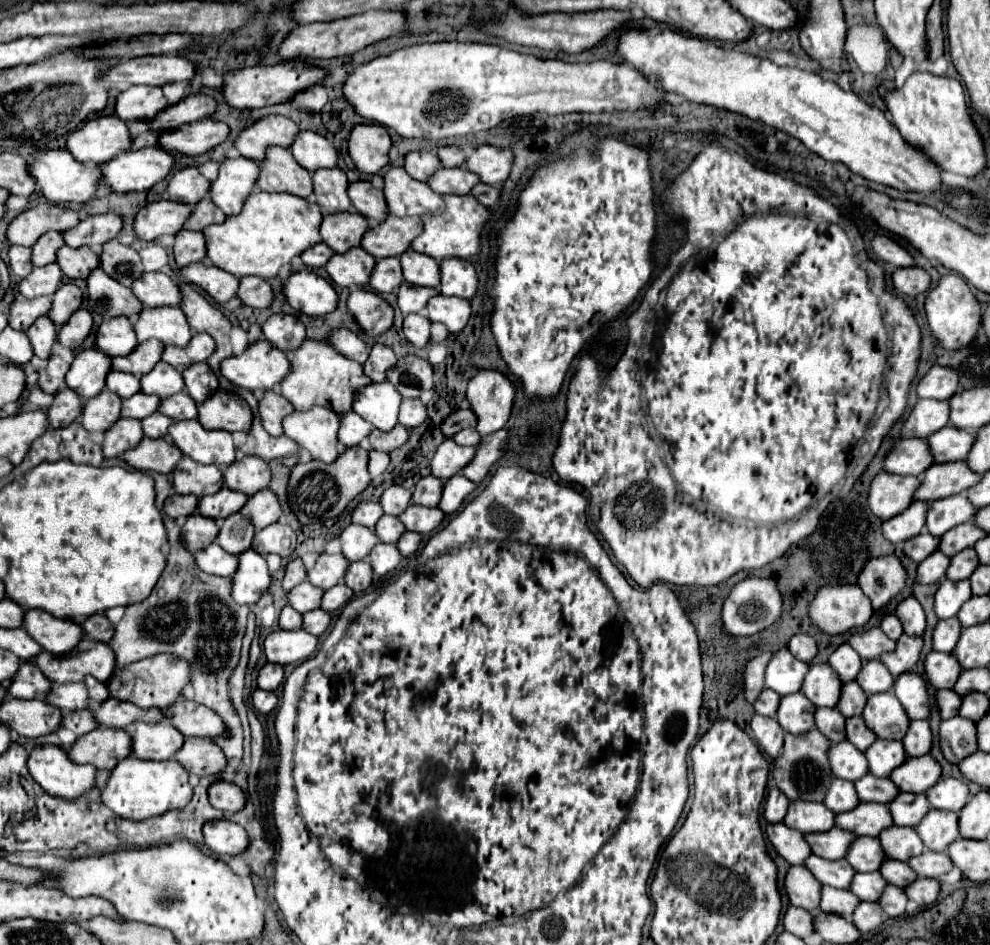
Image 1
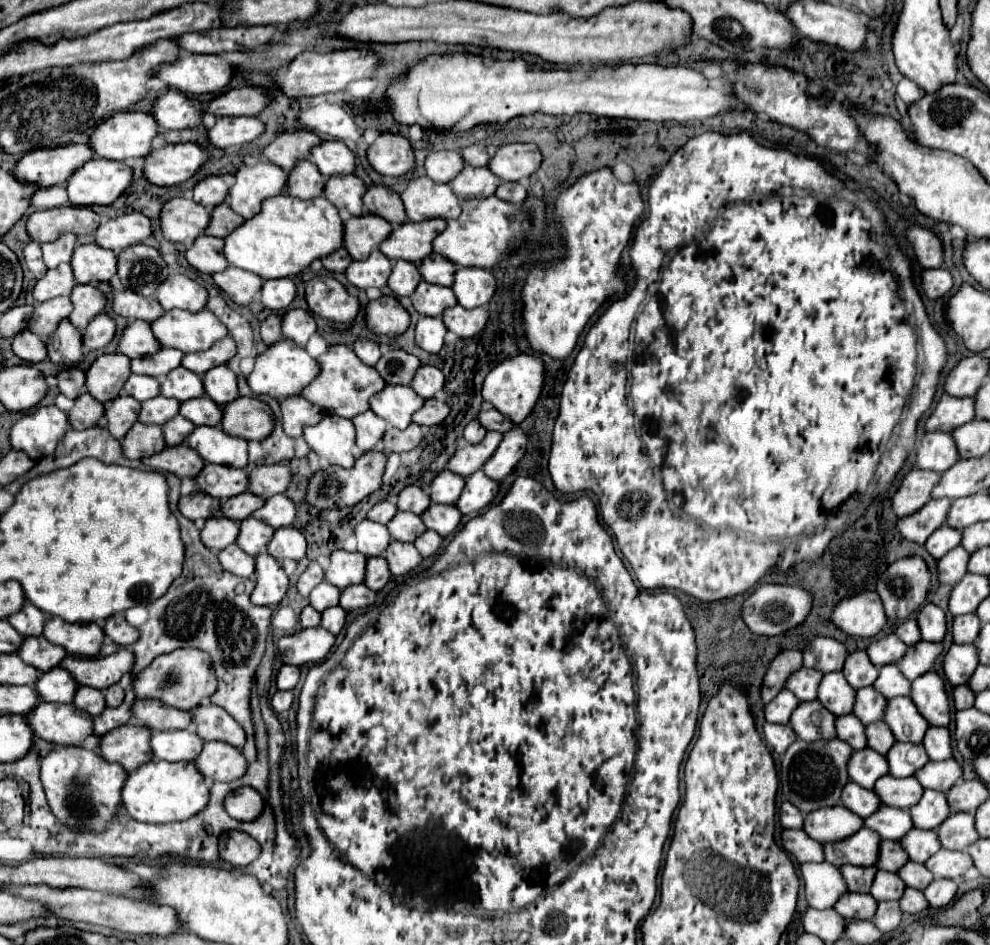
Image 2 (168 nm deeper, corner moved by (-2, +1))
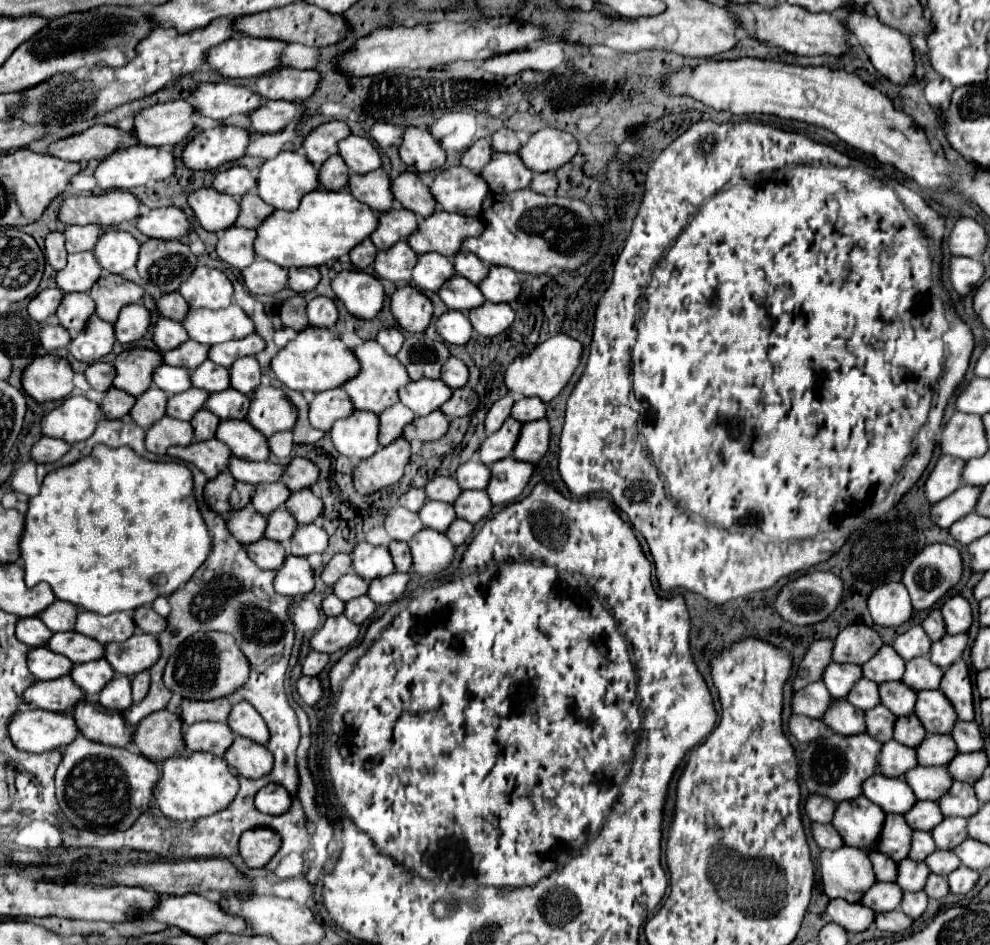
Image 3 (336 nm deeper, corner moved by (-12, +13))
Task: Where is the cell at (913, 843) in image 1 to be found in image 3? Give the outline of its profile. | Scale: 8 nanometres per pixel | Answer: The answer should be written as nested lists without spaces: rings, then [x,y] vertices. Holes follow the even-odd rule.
[[[946,818],[942,824],[938,824],[932,830],[932,838],[940,850],[956,848],[956,844],[962,844],[966,836],[968,836],[968,830],[966,830],[964,818]]]

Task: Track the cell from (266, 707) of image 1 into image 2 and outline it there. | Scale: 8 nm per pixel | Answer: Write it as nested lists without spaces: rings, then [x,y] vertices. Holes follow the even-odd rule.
[[[278,690],[278,692],[274,692],[272,698],[270,698],[270,706],[272,706],[274,712],[284,712],[284,710],[288,710],[288,708],[292,706],[292,700],[294,700],[292,692],[282,692],[282,690]]]

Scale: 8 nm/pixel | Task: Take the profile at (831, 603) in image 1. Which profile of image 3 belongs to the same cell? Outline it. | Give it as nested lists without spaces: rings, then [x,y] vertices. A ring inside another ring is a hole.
[[[902,582],[876,588],[868,598],[868,610],[878,626],[902,626],[914,614],[912,600]]]

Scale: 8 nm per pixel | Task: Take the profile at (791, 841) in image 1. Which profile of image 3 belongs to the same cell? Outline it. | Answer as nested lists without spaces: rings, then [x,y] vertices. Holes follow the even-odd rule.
[[[812,824],[812,832],[814,832],[814,840],[818,842],[820,848],[828,848],[828,850],[836,850],[844,846],[844,840],[838,836],[838,832],[832,828],[832,824]]]

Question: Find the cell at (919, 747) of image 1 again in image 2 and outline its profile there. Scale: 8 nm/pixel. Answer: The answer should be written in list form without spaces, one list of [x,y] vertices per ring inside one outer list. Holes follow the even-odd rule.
[[[930,726],[926,730],[922,746],[924,746],[924,750],[926,750],[926,754],[928,754],[930,760],[948,760],[948,758],[952,758],[948,728]]]

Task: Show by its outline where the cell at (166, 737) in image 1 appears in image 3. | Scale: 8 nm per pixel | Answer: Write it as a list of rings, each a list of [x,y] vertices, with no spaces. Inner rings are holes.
[[[200,722],[184,728],[184,742],[192,752],[212,752],[216,756],[224,756],[234,738],[234,732],[224,722]]]

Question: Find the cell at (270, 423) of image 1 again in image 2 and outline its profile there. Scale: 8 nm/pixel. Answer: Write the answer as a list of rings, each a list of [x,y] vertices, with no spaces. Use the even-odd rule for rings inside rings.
[[[290,396],[282,400],[280,414],[282,414],[282,428],[292,438],[302,436],[302,426],[316,424],[324,416],[322,408],[310,404],[308,400],[302,400],[302,396]]]

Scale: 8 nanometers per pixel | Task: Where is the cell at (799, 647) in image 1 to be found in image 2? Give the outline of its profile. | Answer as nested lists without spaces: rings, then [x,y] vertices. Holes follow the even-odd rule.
[[[816,636],[812,638],[804,650],[804,666],[808,668],[816,668],[820,672],[834,672],[834,670],[842,670],[842,664],[846,660],[846,648],[844,644],[832,640],[832,638],[824,638],[824,636]]]

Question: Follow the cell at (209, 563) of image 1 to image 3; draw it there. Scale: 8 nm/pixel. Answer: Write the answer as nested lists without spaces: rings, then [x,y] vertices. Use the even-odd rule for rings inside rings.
[[[264,538],[246,546],[246,552],[264,570],[278,570],[288,556],[286,548],[280,542],[274,542],[270,538]]]

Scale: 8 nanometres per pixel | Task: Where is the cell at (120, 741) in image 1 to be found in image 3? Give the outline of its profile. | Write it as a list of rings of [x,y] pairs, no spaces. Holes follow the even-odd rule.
[[[158,710],[136,726],[134,744],[152,762],[164,762],[166,758],[186,752],[184,740],[180,740],[182,726],[184,722],[176,712]]]

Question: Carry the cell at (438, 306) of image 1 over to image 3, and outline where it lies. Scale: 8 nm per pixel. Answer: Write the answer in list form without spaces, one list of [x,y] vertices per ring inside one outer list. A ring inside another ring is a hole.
[[[486,302],[482,308],[470,310],[468,318],[478,334],[492,338],[492,336],[498,336],[504,330],[508,330],[514,324],[516,314],[508,304]]]

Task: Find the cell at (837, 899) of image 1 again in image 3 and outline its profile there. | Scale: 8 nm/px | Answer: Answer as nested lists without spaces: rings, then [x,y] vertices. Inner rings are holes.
[[[876,882],[864,896],[862,902],[872,908],[874,912],[888,912],[896,910],[900,906],[904,892],[900,892],[898,884],[888,884],[888,882]]]

